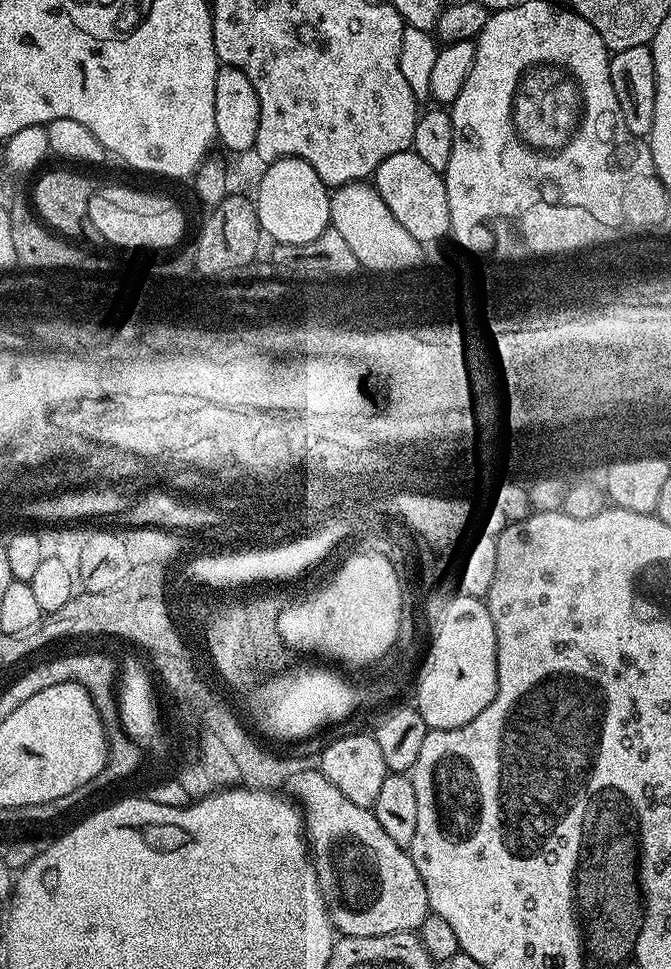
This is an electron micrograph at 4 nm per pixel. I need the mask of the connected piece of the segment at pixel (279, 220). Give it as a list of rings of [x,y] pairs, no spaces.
[[[287,156],[281,160],[271,161],[262,174],[259,183],[255,185],[256,196],[254,203],[260,231],[265,237],[276,244],[304,244],[310,243],[321,236],[330,227],[330,202],[332,197],[328,185],[314,174],[314,166],[310,162],[302,162],[302,158]]]

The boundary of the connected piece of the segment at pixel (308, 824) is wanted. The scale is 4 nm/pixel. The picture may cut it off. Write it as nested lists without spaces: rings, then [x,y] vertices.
[[[319,770],[294,775],[290,787],[302,809],[304,834],[333,929],[340,936],[381,936],[420,929],[430,909],[426,886],[422,886],[409,849],[398,846],[382,830],[371,808],[350,802]]]

